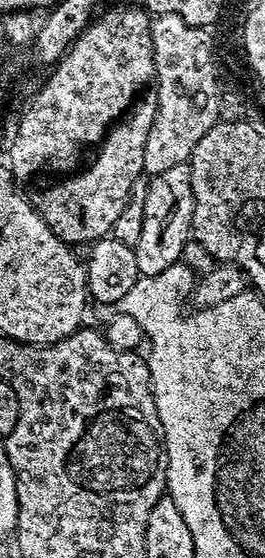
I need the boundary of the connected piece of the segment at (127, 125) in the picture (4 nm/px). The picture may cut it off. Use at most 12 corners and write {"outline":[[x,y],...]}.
{"outline":[[158,94],[106,134],[90,169],[36,208],[71,247],[107,236],[143,176]]}

